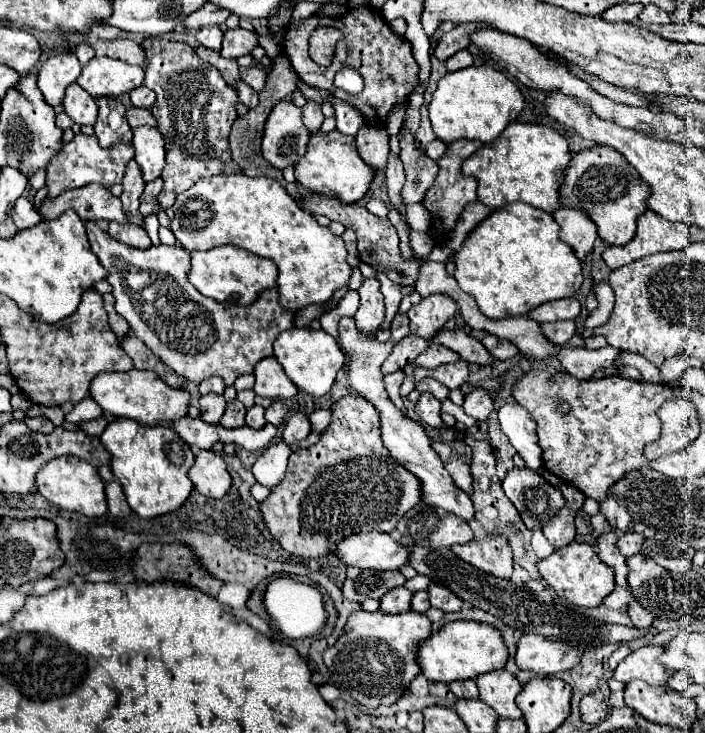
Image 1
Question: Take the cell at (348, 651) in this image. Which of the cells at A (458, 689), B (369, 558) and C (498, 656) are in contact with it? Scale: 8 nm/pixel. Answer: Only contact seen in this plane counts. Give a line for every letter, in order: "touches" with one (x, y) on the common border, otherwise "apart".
A: apart
B: apart
C: touches (418, 652)

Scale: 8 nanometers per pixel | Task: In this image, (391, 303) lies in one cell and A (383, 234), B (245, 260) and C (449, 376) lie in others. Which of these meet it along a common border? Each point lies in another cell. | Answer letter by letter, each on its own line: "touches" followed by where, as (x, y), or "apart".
A: touches (392, 280)
B: apart
C: apart

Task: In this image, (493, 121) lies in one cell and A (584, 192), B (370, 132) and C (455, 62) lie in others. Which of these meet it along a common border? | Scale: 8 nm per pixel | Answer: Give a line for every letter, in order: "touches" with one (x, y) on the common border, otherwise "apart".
A: apart
B: apart
C: touches (460, 68)

